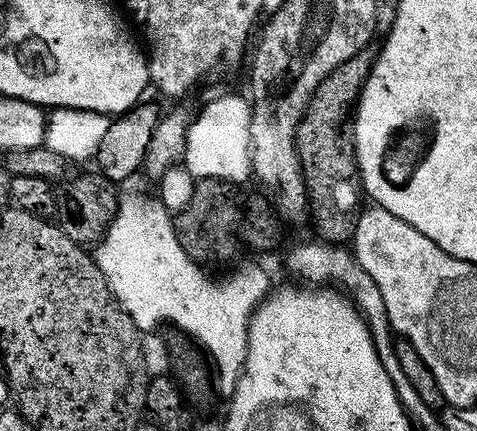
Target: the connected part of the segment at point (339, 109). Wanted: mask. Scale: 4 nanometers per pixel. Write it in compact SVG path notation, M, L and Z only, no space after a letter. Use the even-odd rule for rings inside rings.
M369 46L358 50L354 58L346 58L342 66L338 66L328 77L320 83L312 94L312 101L308 103L308 109L296 127L296 149L300 155L300 166L304 170L304 182L308 186L311 207L316 208L316 228L320 231L319 239L329 244L347 245L355 234L355 223L348 224L348 215L352 212L352 200L346 193L340 192L340 183L357 175L356 166L356 141L354 128L350 123L350 117L354 112L354 105L359 101L360 91L364 88L366 78L374 66L378 52L375 47Z

